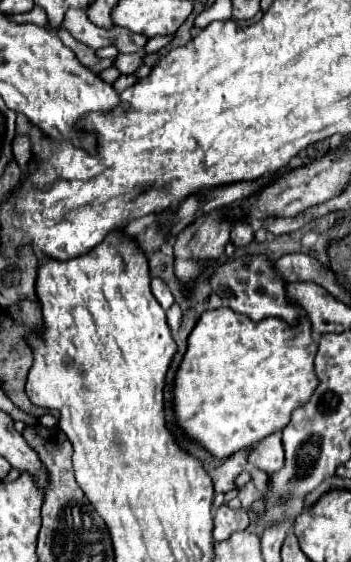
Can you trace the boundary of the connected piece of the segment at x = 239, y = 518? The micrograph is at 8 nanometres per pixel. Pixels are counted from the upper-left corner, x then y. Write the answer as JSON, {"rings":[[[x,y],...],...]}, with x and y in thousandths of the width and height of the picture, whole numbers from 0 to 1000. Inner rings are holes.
{"rings":[[[630,897],[613,911],[613,940],[607,940],[607,957],[613,961],[641,961],[652,950],[675,943],[698,943],[709,932],[709,918],[692,904],[658,907],[641,897]]]}

